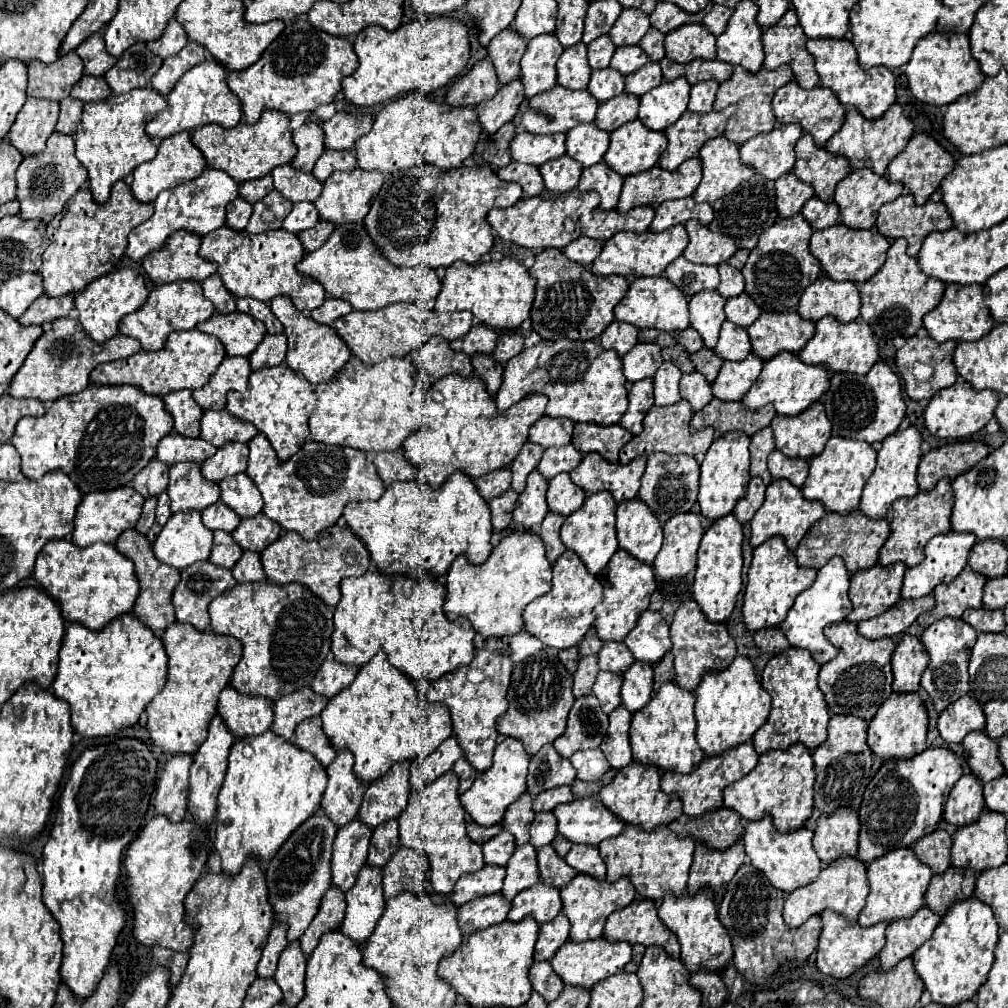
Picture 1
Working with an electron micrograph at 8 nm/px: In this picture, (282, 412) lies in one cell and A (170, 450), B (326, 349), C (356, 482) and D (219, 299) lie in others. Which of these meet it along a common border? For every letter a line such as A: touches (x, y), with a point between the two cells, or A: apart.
A: apart
B: touches (299, 373)
C: touches (274, 449)
D: apart

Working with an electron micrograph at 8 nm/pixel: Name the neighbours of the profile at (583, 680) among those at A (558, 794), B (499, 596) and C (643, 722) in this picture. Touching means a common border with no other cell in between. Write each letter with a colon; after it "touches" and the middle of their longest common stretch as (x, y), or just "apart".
A: apart
B: apart
C: apart

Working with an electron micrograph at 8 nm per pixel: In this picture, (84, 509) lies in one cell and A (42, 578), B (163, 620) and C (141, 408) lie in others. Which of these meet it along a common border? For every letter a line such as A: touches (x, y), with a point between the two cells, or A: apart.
A: touches (91, 544)
B: touches (122, 533)
C: touches (106, 490)

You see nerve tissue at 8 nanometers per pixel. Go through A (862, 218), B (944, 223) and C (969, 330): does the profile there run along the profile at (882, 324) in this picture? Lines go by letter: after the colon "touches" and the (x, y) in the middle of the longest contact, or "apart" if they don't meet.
A: apart
B: touches (906, 246)
C: touches (935, 306)

